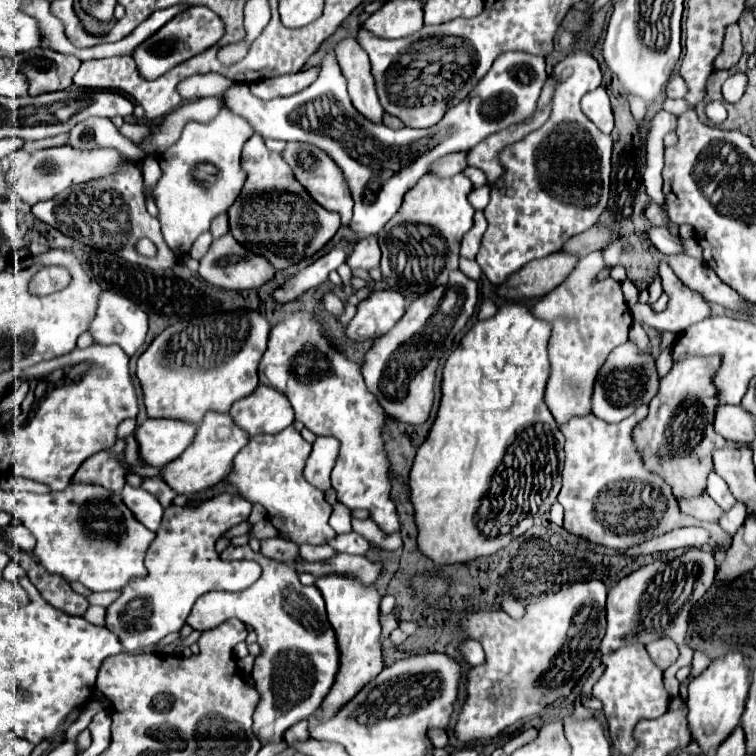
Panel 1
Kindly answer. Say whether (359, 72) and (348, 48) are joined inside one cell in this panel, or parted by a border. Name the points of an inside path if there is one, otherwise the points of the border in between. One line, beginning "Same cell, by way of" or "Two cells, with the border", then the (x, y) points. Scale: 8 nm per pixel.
Same cell, by way of (352, 72)

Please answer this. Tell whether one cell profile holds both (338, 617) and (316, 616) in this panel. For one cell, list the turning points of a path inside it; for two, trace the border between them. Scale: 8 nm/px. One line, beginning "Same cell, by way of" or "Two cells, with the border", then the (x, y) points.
Two cells, with the border (315, 585), (320, 589), (324, 597), (328, 622), (334, 629), (339, 652), (338, 673), (326, 697)

